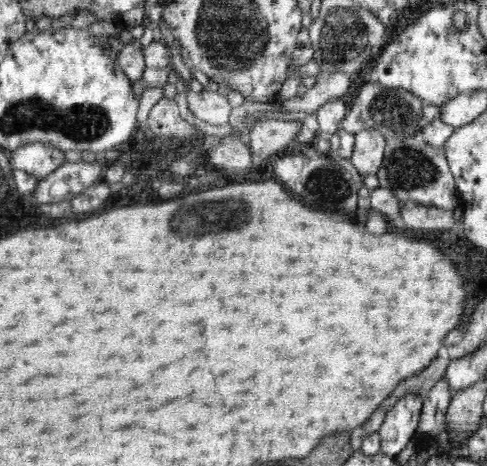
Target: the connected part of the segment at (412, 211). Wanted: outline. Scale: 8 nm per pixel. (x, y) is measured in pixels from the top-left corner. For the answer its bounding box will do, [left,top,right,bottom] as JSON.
[400,200,455,230]

